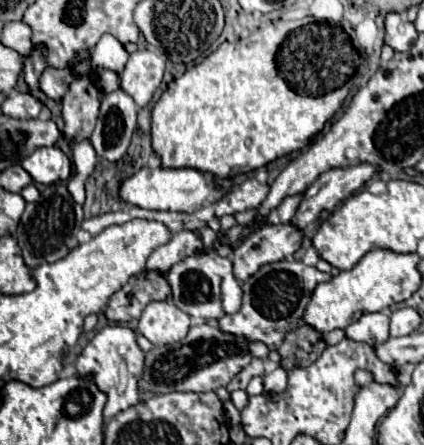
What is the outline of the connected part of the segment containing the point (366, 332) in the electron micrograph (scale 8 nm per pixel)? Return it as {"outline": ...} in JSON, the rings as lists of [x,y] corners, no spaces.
{"outline":[[[366,313],[356,323],[346,327],[346,335],[354,341],[364,343],[386,343],[388,339],[388,321],[384,313]]]}

